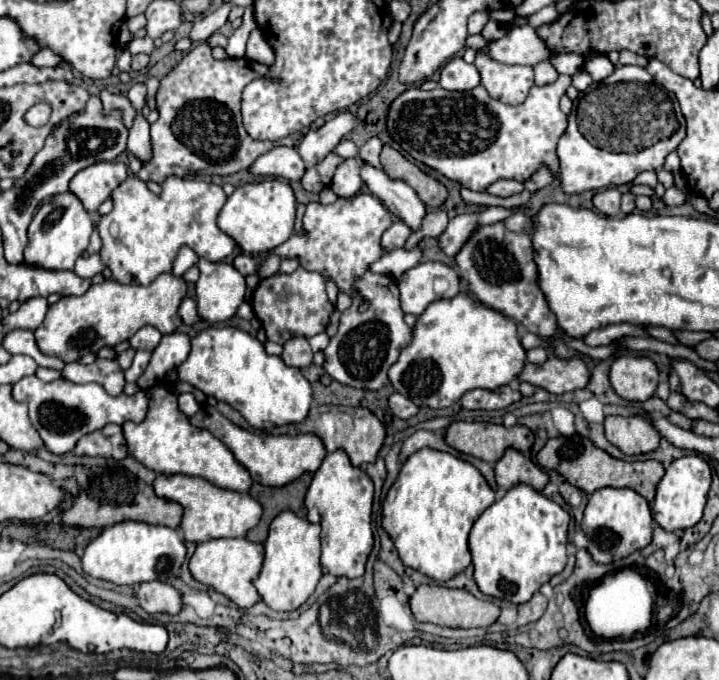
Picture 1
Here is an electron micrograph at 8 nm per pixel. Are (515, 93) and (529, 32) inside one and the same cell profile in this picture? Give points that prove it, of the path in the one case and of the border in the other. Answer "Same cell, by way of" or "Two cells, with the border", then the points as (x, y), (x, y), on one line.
Two cells, with the border (483, 51), (485, 52), (485, 54), (491, 56), (492, 59), (498, 60), (500, 63), (512, 65), (527, 65), (534, 67)

